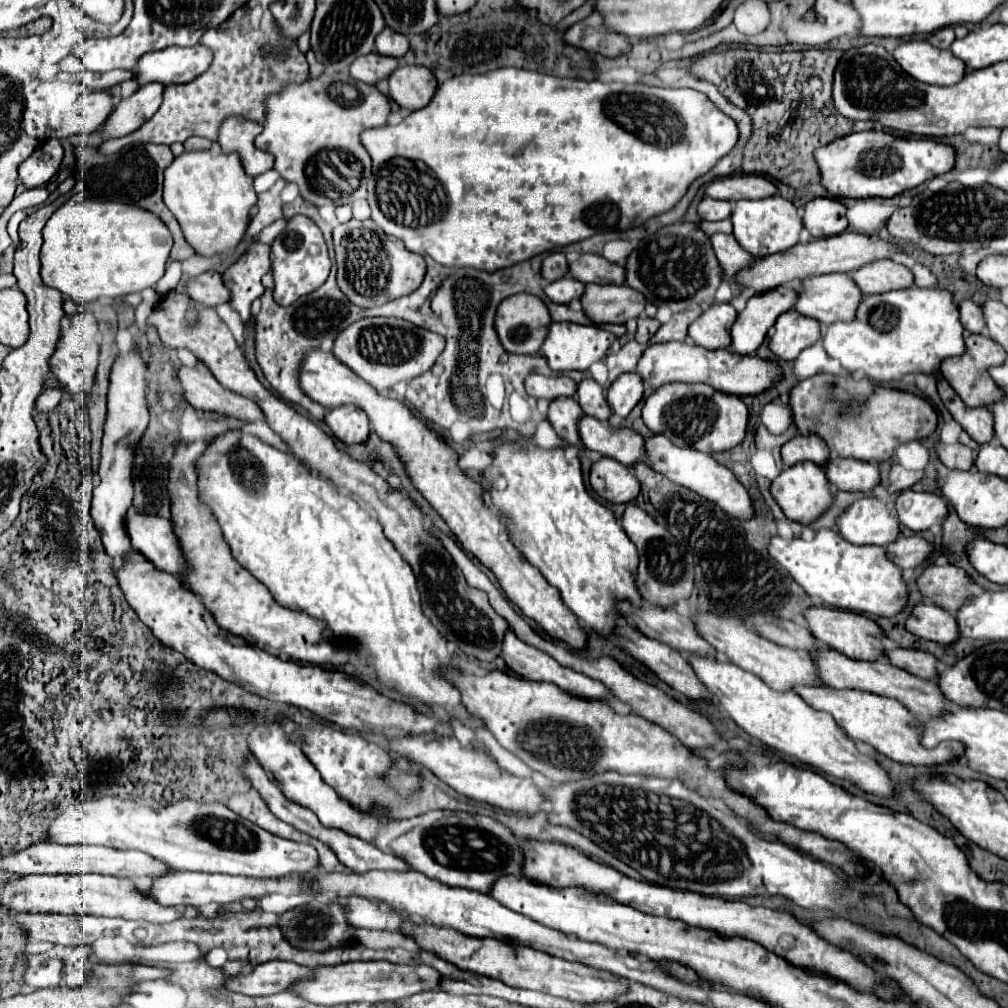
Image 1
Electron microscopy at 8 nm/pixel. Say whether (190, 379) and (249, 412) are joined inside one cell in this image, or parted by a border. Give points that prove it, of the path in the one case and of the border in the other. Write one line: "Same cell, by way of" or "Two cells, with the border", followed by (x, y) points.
Same cell, by way of (238, 412)

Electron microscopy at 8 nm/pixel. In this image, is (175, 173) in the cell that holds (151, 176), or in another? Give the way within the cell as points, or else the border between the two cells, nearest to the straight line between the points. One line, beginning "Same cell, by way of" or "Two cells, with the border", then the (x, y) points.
Two cells, with the border (175, 158), (163, 173), (163, 201), (168, 210), (178, 220), (186, 242), (194, 251)

